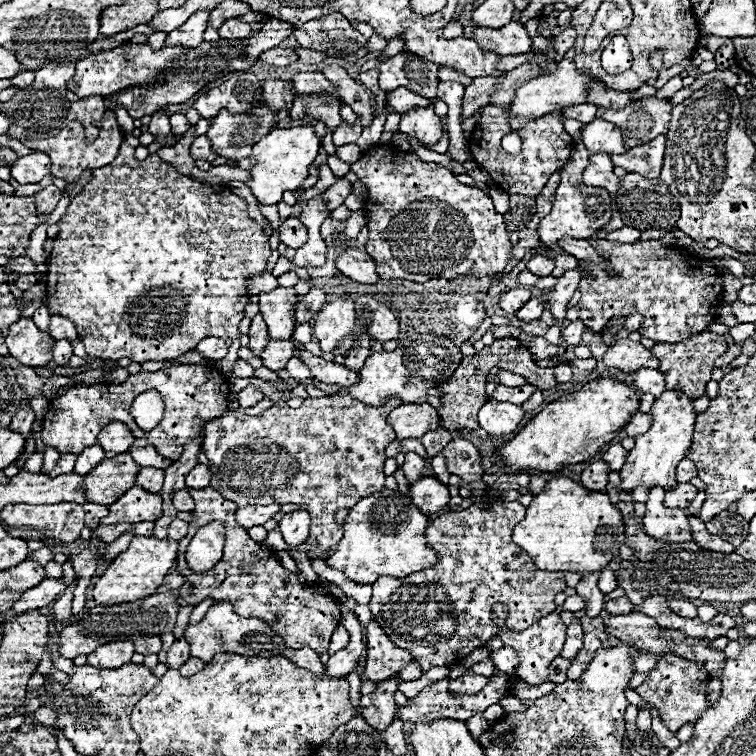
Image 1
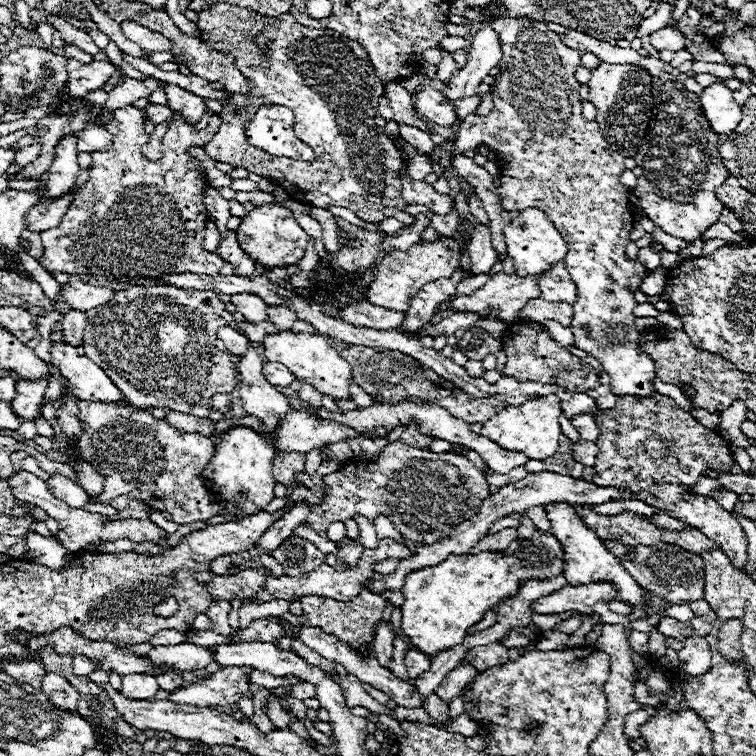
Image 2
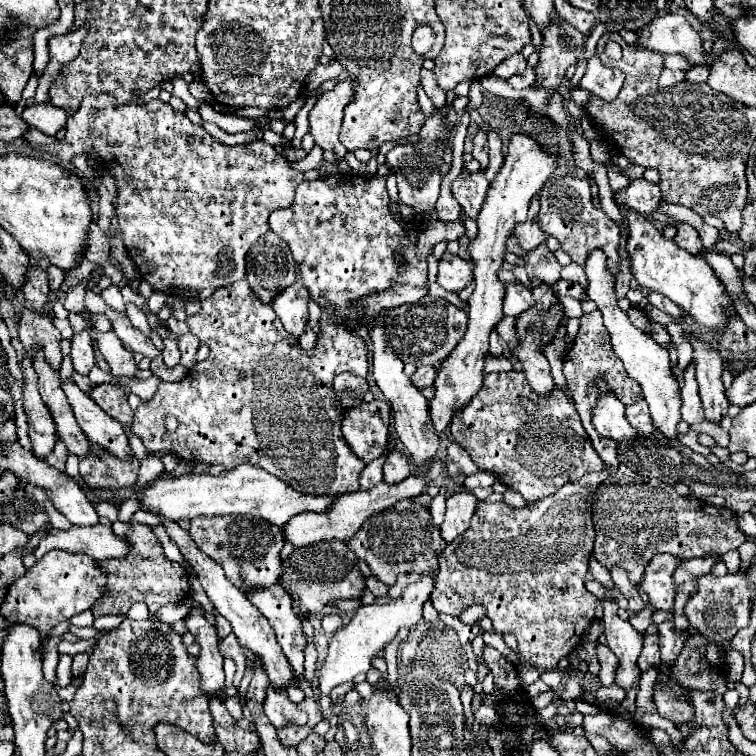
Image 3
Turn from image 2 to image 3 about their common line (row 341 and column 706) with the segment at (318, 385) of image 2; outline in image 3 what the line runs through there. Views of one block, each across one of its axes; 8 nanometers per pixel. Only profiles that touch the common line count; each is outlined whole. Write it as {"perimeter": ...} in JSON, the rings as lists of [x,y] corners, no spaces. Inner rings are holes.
{"perimeter":[[[630,212],[628,222],[630,236],[626,242],[626,254],[630,262],[630,272],[638,280],[638,284],[642,288],[662,292],[680,308],[688,310],[698,324],[710,330],[720,330],[724,324],[728,324],[728,318],[736,310],[728,300],[724,286],[720,286],[720,280],[712,276],[712,268],[708,268],[708,264],[704,264],[704,260],[700,260],[698,256],[692,256],[690,252],[678,248],[672,240],[666,240],[662,232],[642,214]],[[724,308],[728,308],[728,314],[724,314]]]}

